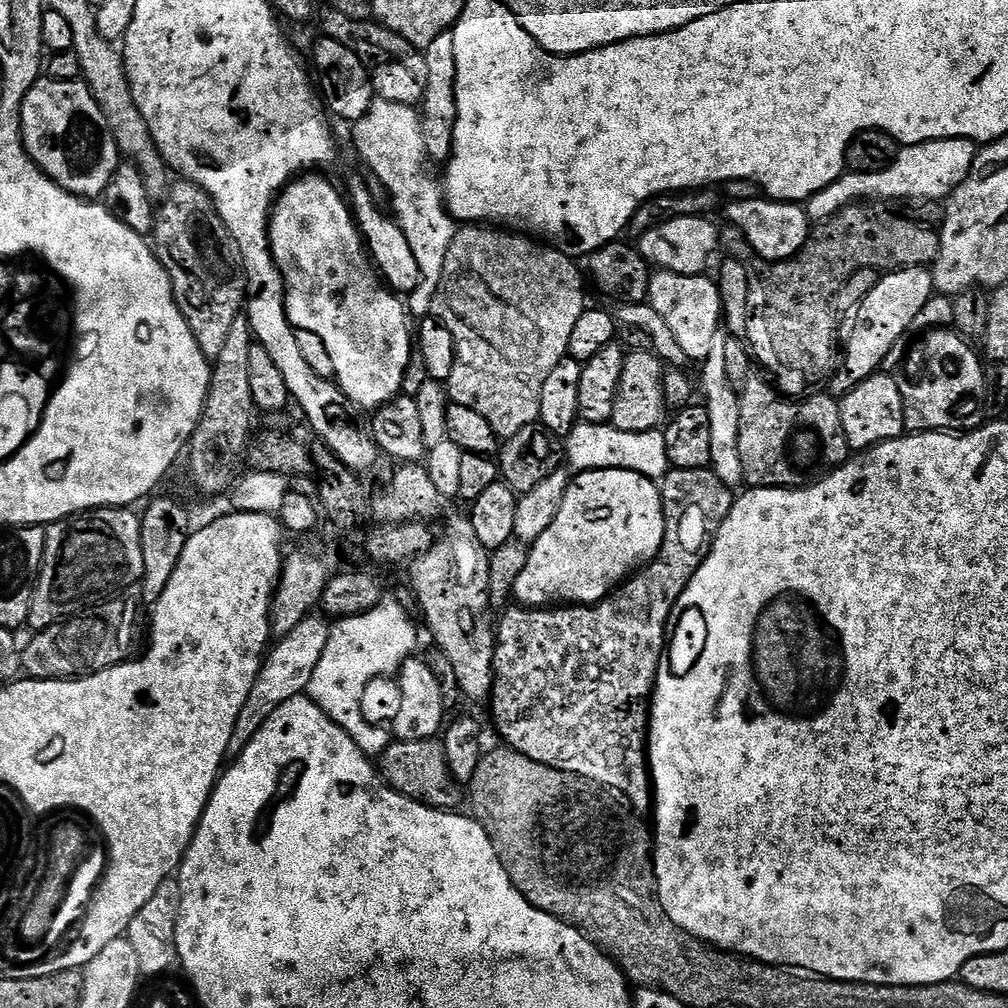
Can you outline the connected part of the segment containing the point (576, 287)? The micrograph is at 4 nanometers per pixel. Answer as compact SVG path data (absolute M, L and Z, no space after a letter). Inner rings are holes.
M464 226L457 231L454 242L448 251L446 258L446 266L444 274L451 274L452 278L472 278L476 280L480 286L484 286L488 290L488 294L500 302L502 306L506 306L508 310L492 310L492 335L488 338L466 338L462 334L462 326L458 330L450 330L450 334L454 338L454 346L456 347L456 361L454 362L454 370L450 374L450 378L446 382L448 389L448 399L458 406L470 406L470 410L478 410L478 414L482 414L482 418L486 418L486 422L490 422L490 426L494 426L496 435L501 438L507 438L518 434L518 430L523 428L531 428L540 419L540 403L542 402L542 386L546 382L546 378L550 374L550 370L554 370L554 366L558 366L558 362L562 362L568 356L568 347L570 346L570 334L574 330L574 325L578 322L578 318L582 318L582 314L586 311L586 303L584 304L584 284L586 288L586 280L580 272L575 268L573 257L568 256L565 252L558 248L553 248L547 243L541 242L536 238L529 238L524 234L517 234L512 230L501 230L496 226ZM492 342L501 344L501 356L492 356Z

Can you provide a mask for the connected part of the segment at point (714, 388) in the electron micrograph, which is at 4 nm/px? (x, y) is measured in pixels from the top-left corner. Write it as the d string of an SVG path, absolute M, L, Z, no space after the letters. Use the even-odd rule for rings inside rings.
M718 342L702 362L704 374L698 378L702 387L702 404L710 414L710 446L712 454L711 469L722 478L726 487L739 489L744 484L742 454L739 453L738 430L740 429L740 394L726 374L726 350ZM704 396L704 400L703 400Z

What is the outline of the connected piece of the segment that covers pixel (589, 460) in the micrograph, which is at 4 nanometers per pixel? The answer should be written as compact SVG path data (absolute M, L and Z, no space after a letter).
M577 422L566 437L566 460L576 467L577 473L593 472L603 468L621 468L649 476L660 482L668 475L670 465L666 454L666 438L663 431L627 432L613 428L611 423L585 424Z

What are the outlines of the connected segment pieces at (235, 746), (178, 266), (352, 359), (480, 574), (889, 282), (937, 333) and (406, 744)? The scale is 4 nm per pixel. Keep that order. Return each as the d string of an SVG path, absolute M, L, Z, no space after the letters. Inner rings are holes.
M309 614L291 630L290 634L279 637L271 645L270 651L264 657L258 678L250 690L250 698L246 698L246 706L242 706L242 714L238 714L238 722L234 722L234 734L230 738L229 753L239 754L244 747L262 730L266 718L282 706L282 702L290 702L290 698L307 693L310 678L314 678L314 670L322 658L322 650L326 650L326 642L330 624L323 615ZM277 643L277 644L276 644Z
M186 220L184 224L186 234L184 236L154 236L154 251L164 261L164 268L172 283L172 296L176 299L178 310L186 318L194 338L198 342L198 350L210 362L220 359L222 345L226 337L230 335L230 326L242 315L242 309L246 304L248 291L248 279L244 273L242 262L242 250L238 250L238 242L234 242L232 236L226 236L220 230L220 238L216 238L212 226L194 226L194 220Z
M304 174L292 181L283 192L276 198L272 206L272 214L268 224L268 237L272 242L272 256L276 259L276 267L284 273L284 305L288 321L297 330L310 330L310 334L318 334L322 338L326 351L330 354L330 359L334 362L334 380L339 384L341 390L347 394L357 409L375 410L384 407L390 401L401 395L404 384L404 375L408 372L408 363L414 360L414 336L408 333L409 313L402 303L401 297L393 293L392 289L382 283L370 253L362 239L360 229L356 227L356 217L350 207L349 201L324 177L324 174Z
M456 516L448 524L448 533L441 535L429 552L415 557L408 572L418 612L424 615L436 639L435 647L450 658L461 693L467 699L484 701L491 697L496 666L496 628L488 602L488 557L478 534L474 534L471 519Z
M927 267L899 269L881 275L877 280L880 281L865 294L864 301L856 312L852 333L849 336L847 333L842 367L830 380L833 393L843 394L854 390L854 386L858 386L866 378L877 375L881 371L886 354L890 354L890 346L905 339L914 318L918 318L918 310L922 310L922 306L926 306L926 302L934 295L932 274Z
M933 330L927 333L928 357L924 360L924 369L913 384L902 387L904 399L904 426L909 433L952 432L953 430L975 430L985 423L984 385L985 365L980 365L981 353L975 352L973 345L955 330Z
M443 739L401 740L389 743L388 749L378 757L378 771L384 783L395 792L401 792L406 798L417 800L428 808L456 810L461 807L459 804L463 800L465 803L465 789L451 774Z

